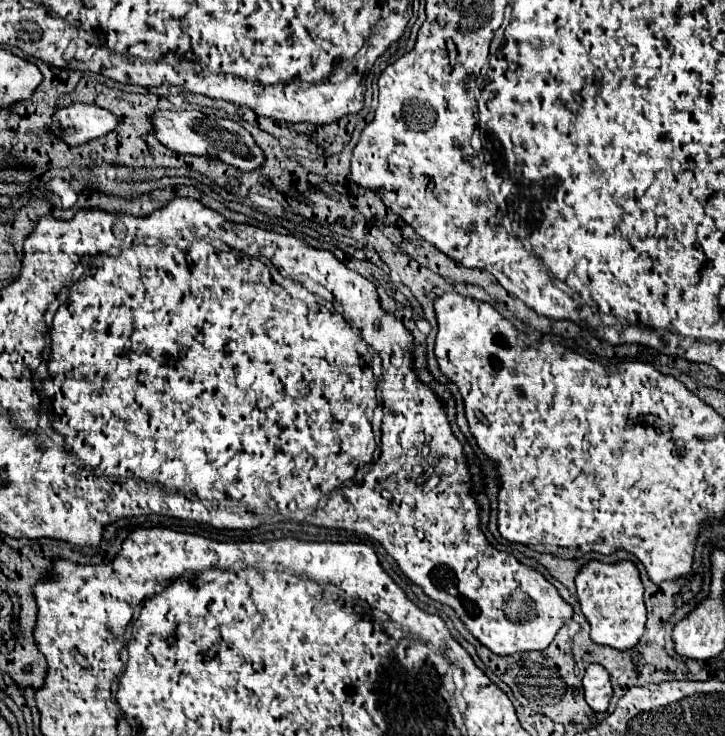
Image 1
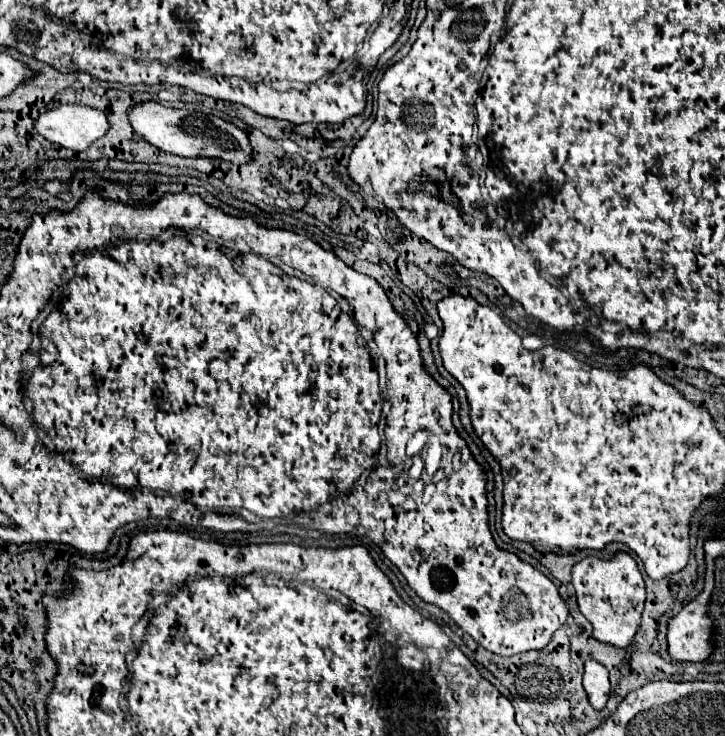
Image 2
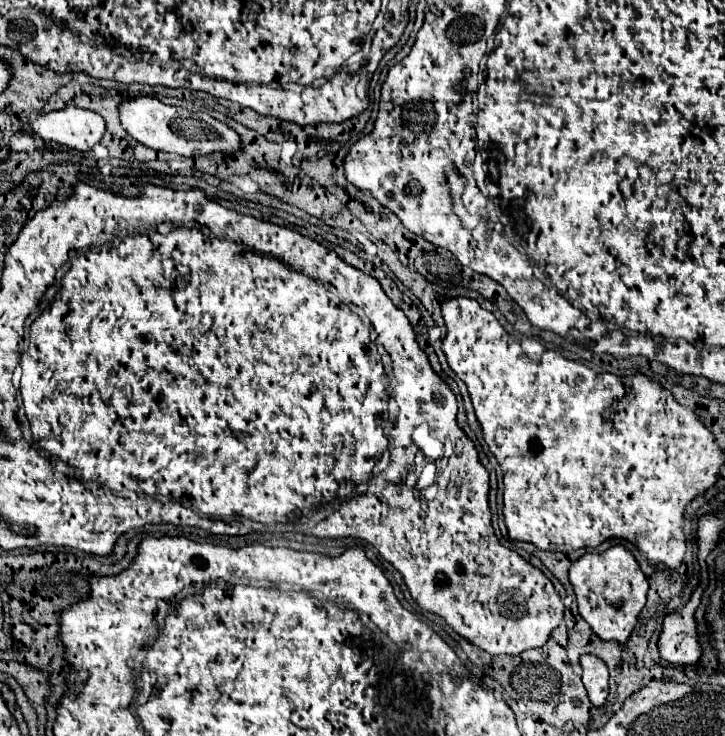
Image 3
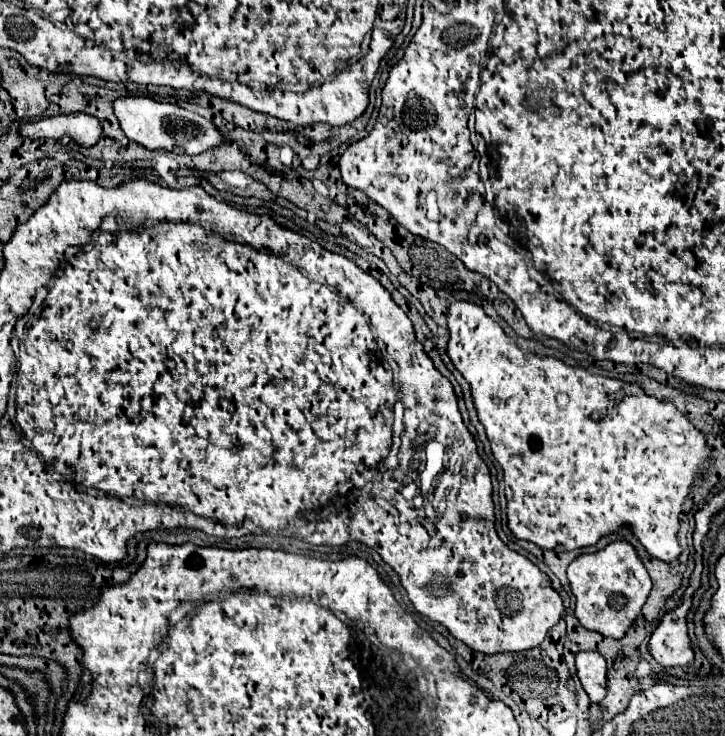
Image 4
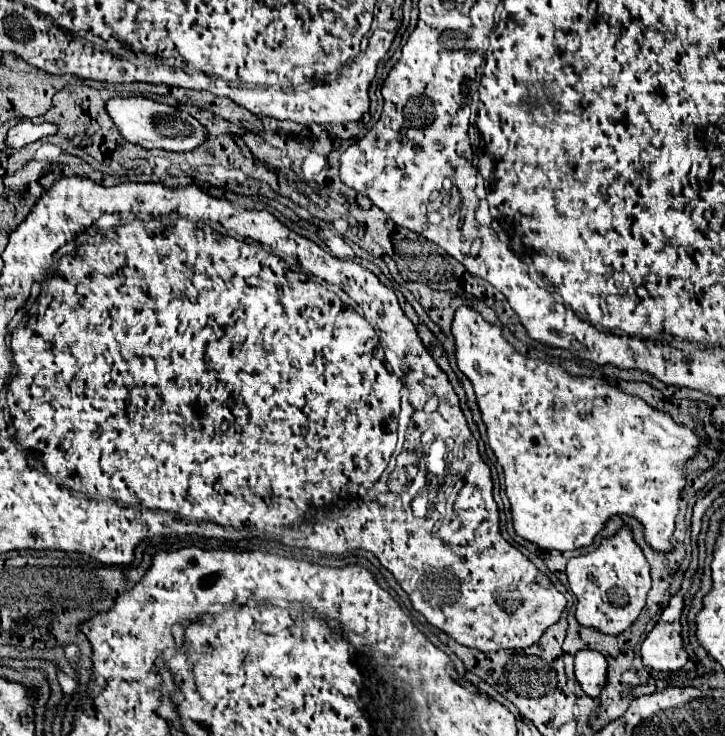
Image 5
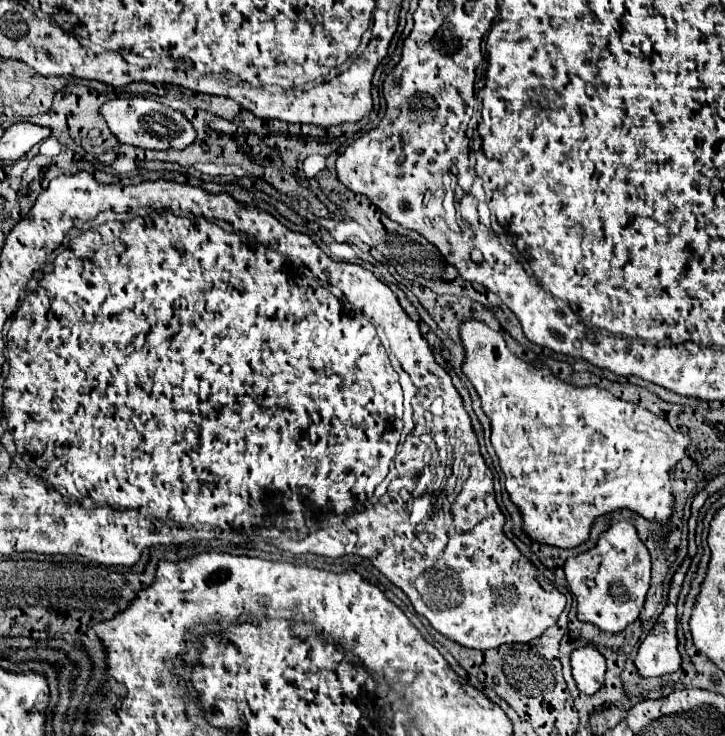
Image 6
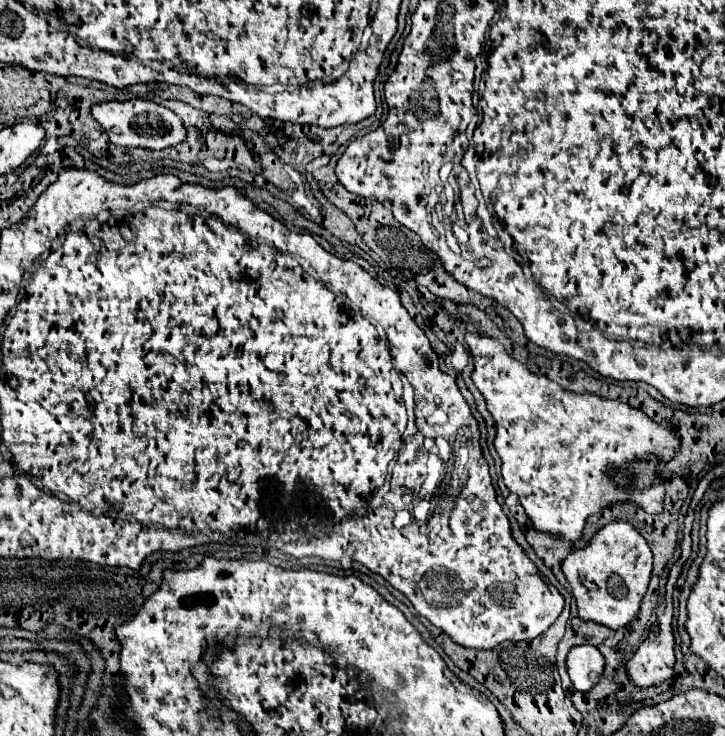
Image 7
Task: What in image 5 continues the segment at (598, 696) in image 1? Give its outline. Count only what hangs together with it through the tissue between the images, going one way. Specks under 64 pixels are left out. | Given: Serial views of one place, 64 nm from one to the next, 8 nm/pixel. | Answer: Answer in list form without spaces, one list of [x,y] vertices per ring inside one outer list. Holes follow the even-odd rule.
[[[580,650],[574,658],[574,672],[580,688],[596,698],[606,682],[606,658],[596,650]]]

